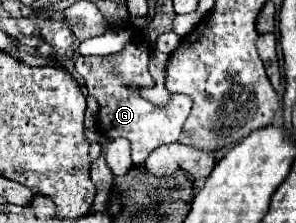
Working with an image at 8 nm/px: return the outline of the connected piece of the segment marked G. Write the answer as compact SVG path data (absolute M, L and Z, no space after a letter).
M135 36L119 54L113 56L79 56L75 60L75 70L85 80L89 94L99 102L99 128L107 138L127 138L131 142L131 158L135 166L145 164L147 156L159 148L161 144L177 142L181 136L181 128L191 110L191 98L183 94L173 94L167 108L157 108L151 102L139 96L141 86L155 86L153 78L147 72L151 48L143 40L143 36Z

